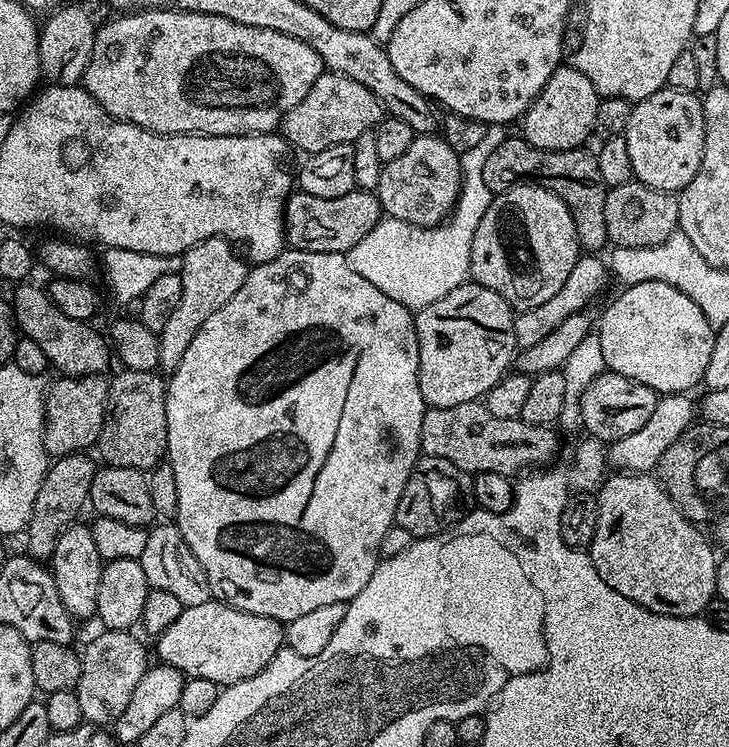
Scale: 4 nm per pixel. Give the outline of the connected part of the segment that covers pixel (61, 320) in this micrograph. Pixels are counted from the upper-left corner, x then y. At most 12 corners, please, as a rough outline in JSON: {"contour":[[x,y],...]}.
{"contour":[[43,287],[10,295],[17,329],[68,378],[98,376],[114,352],[66,318]]}

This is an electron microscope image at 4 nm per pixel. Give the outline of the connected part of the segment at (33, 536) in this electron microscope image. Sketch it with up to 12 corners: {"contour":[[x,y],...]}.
{"contour":[[84,452],[53,459],[38,486],[26,552],[51,561],[89,503],[98,467]]}

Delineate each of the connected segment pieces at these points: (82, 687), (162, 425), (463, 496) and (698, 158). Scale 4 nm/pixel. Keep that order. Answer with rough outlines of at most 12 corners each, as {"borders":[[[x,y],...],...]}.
{"borders":[[[131,631],[82,648],[85,721],[112,726],[150,667]],[[111,377],[99,459],[143,473],[168,451],[165,377]],[[421,455],[395,523],[435,536],[473,507],[472,476]],[[696,92],[635,101],[632,175],[679,193],[702,162]]]}

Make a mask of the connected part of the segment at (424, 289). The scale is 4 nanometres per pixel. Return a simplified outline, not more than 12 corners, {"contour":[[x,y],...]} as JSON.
{"contour":[[487,125],[460,157],[460,197],[430,228],[381,218],[348,261],[419,310],[469,279],[494,193],[482,170],[506,138]]}

